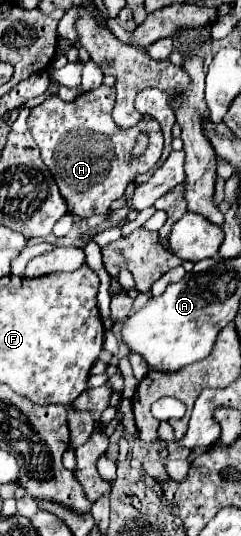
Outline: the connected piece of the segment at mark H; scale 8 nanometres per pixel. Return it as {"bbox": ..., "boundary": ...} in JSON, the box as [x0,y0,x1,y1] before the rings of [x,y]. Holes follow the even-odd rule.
{"bbox":[28,85,164,217],"boundary":[[[100,85],[88,93],[80,93],[80,97],[70,103],[50,97],[42,105],[34,107],[28,117],[30,133],[42,151],[42,161],[60,189],[60,195],[68,205],[68,213],[76,217],[108,213],[110,203],[124,195],[126,185],[134,181],[134,175],[150,171],[162,155],[164,139],[155,119],[122,129],[116,127],[116,123],[110,123],[112,107],[114,97],[110,95],[110,87]],[[142,131],[150,137],[148,149],[142,157],[132,159],[132,147]]]}

